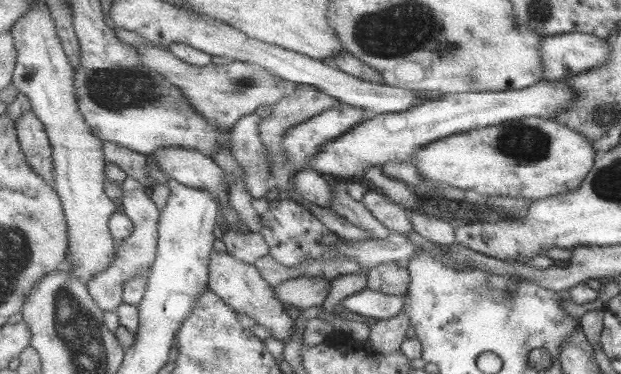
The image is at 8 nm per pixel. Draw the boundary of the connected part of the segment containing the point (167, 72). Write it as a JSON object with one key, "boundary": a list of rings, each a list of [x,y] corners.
{"boundary":[[[140,44],[135,49],[140,51],[140,59],[146,67],[152,67],[152,71],[158,71],[169,83],[180,87],[196,111],[200,111],[206,119],[212,119],[212,123],[216,123],[222,131],[232,131],[245,115],[254,113],[262,105],[274,105],[288,95],[284,80],[272,76],[267,69],[256,63],[234,60],[228,65],[210,63],[198,67],[177,58],[165,46]]]}

